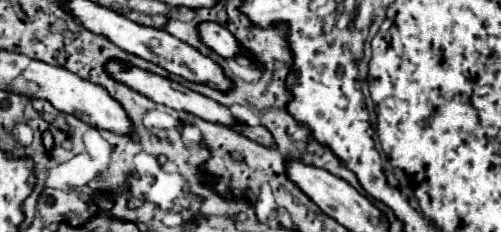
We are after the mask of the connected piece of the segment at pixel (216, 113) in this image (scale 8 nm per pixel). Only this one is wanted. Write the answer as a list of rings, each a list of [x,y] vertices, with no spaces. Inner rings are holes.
[[[110,62],[110,64],[108,64],[108,72],[112,74],[112,78],[120,80],[122,84],[130,86],[132,90],[136,90],[136,92],[148,96],[150,100],[154,100],[154,102],[158,102],[158,104],[164,104],[164,106],[174,108],[174,110],[190,112],[190,114],[194,114],[194,116],[198,116],[198,118],[202,118],[202,120],[214,122],[214,124],[228,126],[228,128],[236,130],[238,134],[242,134],[242,136],[254,140],[256,144],[260,144],[260,146],[264,146],[264,148],[274,148],[274,146],[276,146],[276,144],[274,144],[274,138],[272,138],[272,134],[270,134],[270,130],[264,128],[262,124],[258,124],[258,126],[246,124],[246,122],[242,122],[240,118],[236,118],[236,116],[230,112],[230,108],[226,108],[226,106],[222,106],[222,104],[218,104],[218,102],[214,102],[214,100],[210,100],[210,98],[206,98],[206,96],[202,96],[202,94],[196,94],[196,92],[192,92],[190,88],[186,88],[186,86],[182,86],[182,84],[176,84],[176,82],[172,82],[172,80],[168,80],[168,78],[162,78],[162,76],[156,76],[156,74],[150,74],[150,72],[144,72],[144,70],[140,70],[140,68],[122,66],[122,64],[118,64],[118,62]]]

